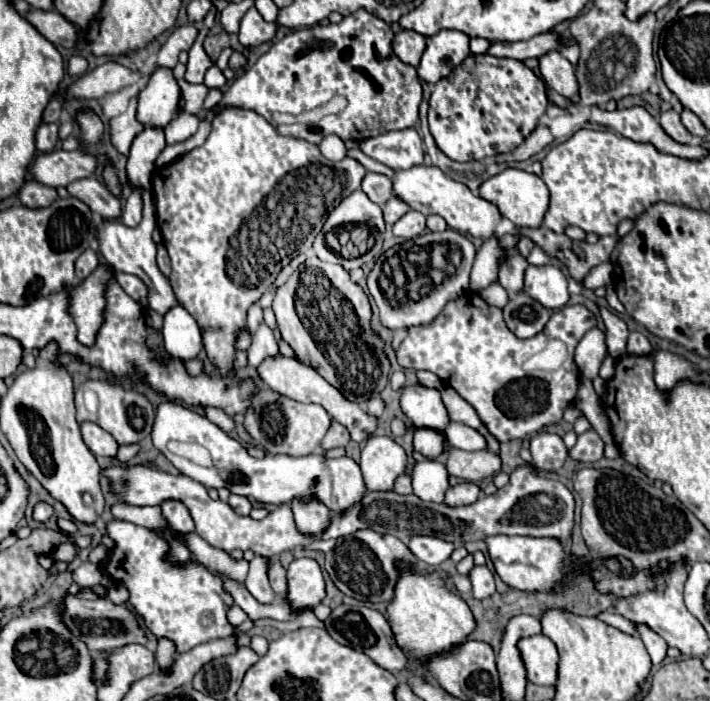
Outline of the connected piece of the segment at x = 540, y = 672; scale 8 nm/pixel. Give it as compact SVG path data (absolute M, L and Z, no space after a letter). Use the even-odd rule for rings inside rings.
M543 633L533 637L523 637L519 643L519 653L527 669L527 679L535 685L555 685L557 683L557 647Z

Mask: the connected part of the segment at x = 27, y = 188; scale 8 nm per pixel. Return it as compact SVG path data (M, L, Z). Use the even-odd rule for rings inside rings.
M25 181L25 185L19 191L19 199L29 209L43 209L43 207L49 207L57 199L57 191L37 181Z

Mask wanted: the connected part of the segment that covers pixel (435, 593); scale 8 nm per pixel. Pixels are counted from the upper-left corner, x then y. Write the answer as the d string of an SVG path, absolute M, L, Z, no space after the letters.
M401 565L401 577L395 587L395 597L389 603L387 619L397 637L397 645L403 651L407 651L411 661L417 663L419 667L427 657L447 651L451 645L463 643L475 629L475 619L471 615L471 609L461 597L457 597L445 587L443 571L413 573L405 565Z

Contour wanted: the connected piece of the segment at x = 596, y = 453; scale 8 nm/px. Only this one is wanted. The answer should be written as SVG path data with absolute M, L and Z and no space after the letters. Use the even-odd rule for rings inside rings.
M589 429L589 431L585 431L583 435L577 437L577 443L569 451L569 455L575 461L593 463L593 461L599 461L603 457L603 449L605 449L605 443L601 441L601 437L593 429Z

